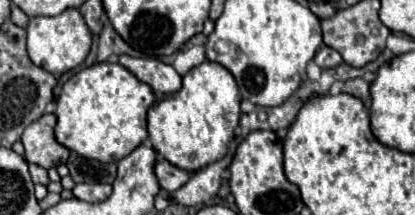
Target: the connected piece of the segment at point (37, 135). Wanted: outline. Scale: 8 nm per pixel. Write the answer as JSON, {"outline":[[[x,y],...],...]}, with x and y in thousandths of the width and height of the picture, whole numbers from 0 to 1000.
{"outline":[[[104,530],[55,614],[55,679],[60,679],[60,744],[94,763],[104,781],[128,781],[166,735],[166,698],[133,651],[128,586],[137,577],[133,530]]]}

